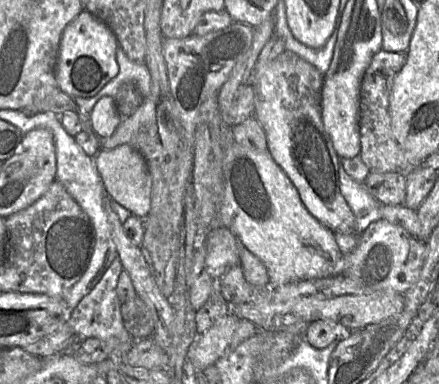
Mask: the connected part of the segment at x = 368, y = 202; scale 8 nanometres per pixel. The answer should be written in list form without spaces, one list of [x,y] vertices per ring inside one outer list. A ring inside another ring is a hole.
[[[338,164],[338,175],[341,193],[355,216],[355,235],[362,234],[374,221],[381,219],[378,202],[367,189],[365,183],[353,180]]]

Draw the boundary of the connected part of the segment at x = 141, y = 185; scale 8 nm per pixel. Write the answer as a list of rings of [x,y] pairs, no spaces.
[[[122,144],[113,149],[100,149],[94,156],[94,162],[110,199],[114,199],[137,217],[149,213],[152,179],[144,156],[136,148]]]

